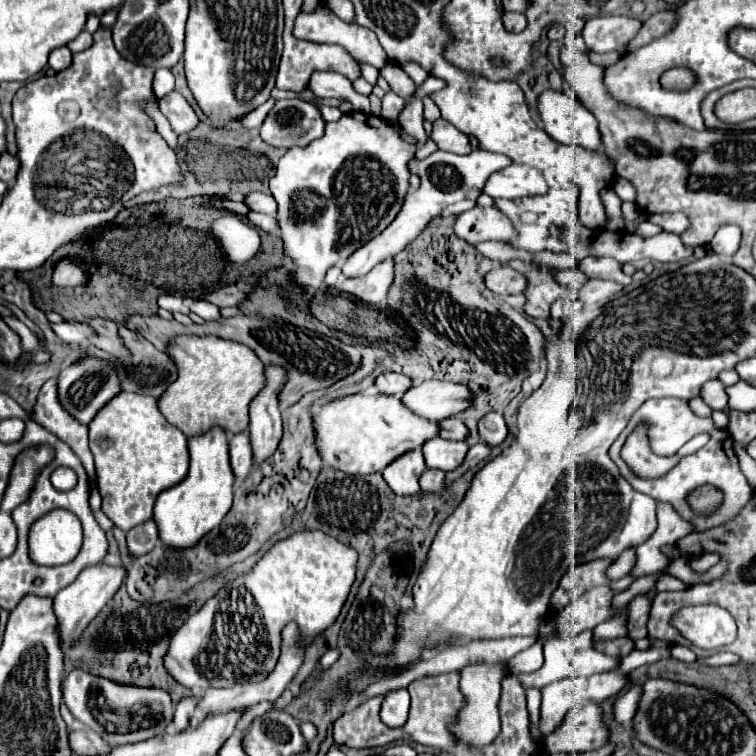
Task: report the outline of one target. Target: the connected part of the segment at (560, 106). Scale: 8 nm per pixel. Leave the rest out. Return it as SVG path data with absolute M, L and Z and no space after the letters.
M544 90L538 96L538 116L544 130L560 144L578 144L602 152L598 122L576 96Z

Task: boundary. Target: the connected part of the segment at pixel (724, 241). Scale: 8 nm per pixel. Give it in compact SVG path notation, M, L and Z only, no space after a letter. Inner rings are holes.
M722 226L710 242L710 248L724 256L734 256L740 244L740 228L738 226Z

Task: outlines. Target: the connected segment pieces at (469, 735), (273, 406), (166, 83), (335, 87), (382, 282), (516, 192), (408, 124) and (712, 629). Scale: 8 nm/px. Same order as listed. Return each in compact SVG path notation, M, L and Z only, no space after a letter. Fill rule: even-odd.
M472 664L462 670L460 688L466 696L466 706L458 714L458 724L454 724L454 734L468 746L484 746L490 744L500 732L500 716L498 716L498 700L500 700L500 680L504 676L502 664Z
M266 368L266 378L266 388L262 388L262 394L258 394L250 404L248 434L254 464L260 464L270 458L282 438L278 388L282 386L282 380L286 380L286 372L282 372L282 368Z
M157 69L152 84L154 93L158 99L172 92L175 88L175 77L169 69Z
M332 70L314 72L310 76L308 88L320 98L344 98L344 100L348 100L354 106L354 110L370 112L368 96L362 96L362 94L354 92L352 82L346 76L338 74L338 72L332 72Z
M386 258L384 262L376 264L366 276L348 278L338 288L342 292L352 294L356 300L364 304L386 308L386 296L392 282L394 282L394 260Z
M512 164L502 172L496 172L486 182L484 192L492 198L522 198L522 196L538 196L548 192L548 184L540 170L526 164Z
M414 94L408 96L406 98L406 108L402 110L402 114L400 114L398 120L400 120L404 132L408 136L412 136L418 146L426 144L428 138L426 138L426 132L424 132L424 126L422 126L424 116L422 116L422 100L420 98L416 98Z
M714 604L684 606L670 618L670 624L694 646L706 650L718 650L736 640L734 618Z

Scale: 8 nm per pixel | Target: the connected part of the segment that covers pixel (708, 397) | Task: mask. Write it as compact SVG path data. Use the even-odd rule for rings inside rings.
M712 380L704 384L702 390L702 400L712 408L712 410L724 410L728 406L728 394L726 386L720 380Z

